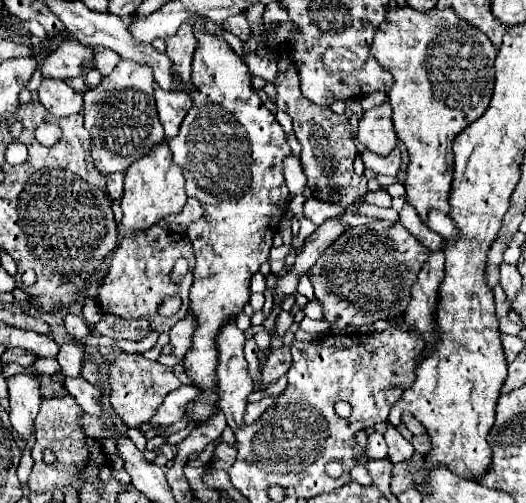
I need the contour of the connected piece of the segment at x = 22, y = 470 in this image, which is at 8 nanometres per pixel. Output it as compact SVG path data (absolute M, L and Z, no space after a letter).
M33 435L23 450L22 458L20 460L20 464L18 465L16 471L17 476L19 477L22 485L27 484L28 477L30 476L31 469L33 466L33 459L32 459L31 452L34 443L35 443L35 438Z

